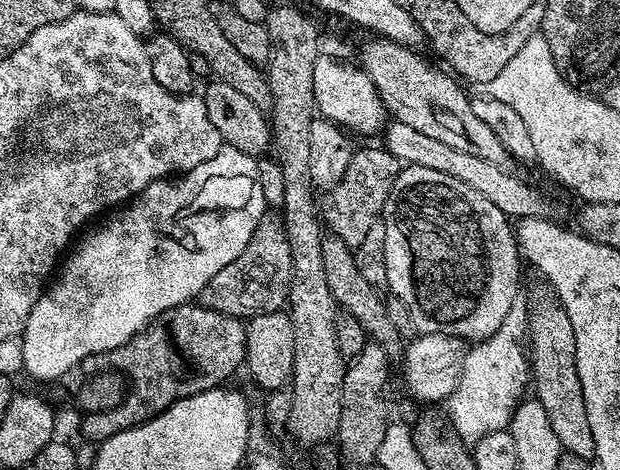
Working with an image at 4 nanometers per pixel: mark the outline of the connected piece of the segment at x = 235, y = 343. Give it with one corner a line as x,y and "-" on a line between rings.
184,304
156,316
155,321
149,323
140,334
134,334
125,344
104,354
89,356
81,366
82,369
87,369
87,372
118,371
125,376
129,390
135,393
137,401
140,402
140,414
149,419
171,407
177,399
177,389
187,389
190,394
199,394
202,390
222,387
226,383
223,381
233,377
235,369
244,365
247,357
246,339
247,327
244,319
213,312
213,308
205,308
198,304

